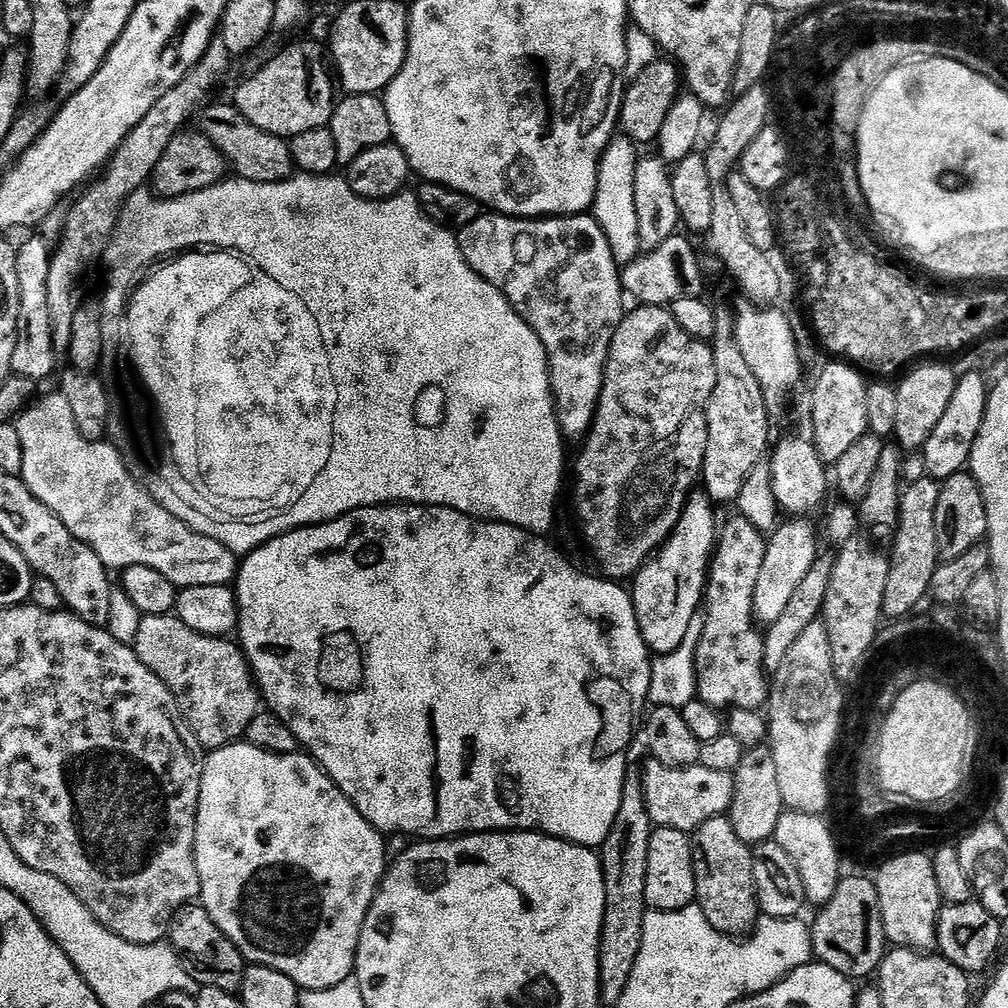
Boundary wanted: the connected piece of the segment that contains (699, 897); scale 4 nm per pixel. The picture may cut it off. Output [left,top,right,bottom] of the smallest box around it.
[692,815,757,930]

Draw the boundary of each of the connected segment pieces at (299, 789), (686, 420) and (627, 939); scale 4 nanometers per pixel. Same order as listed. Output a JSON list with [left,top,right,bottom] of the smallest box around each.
[[194,742,386,990],[568,304,717,578],[600,775,653,1006]]

